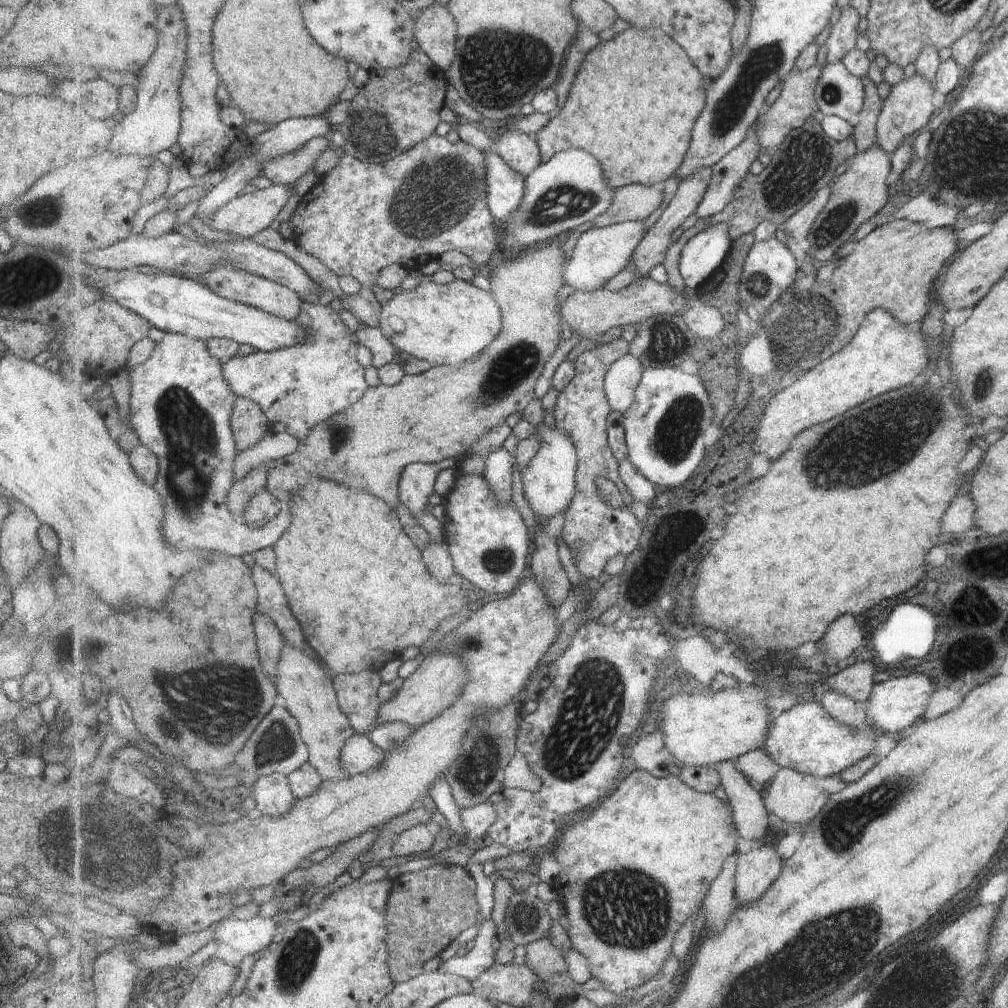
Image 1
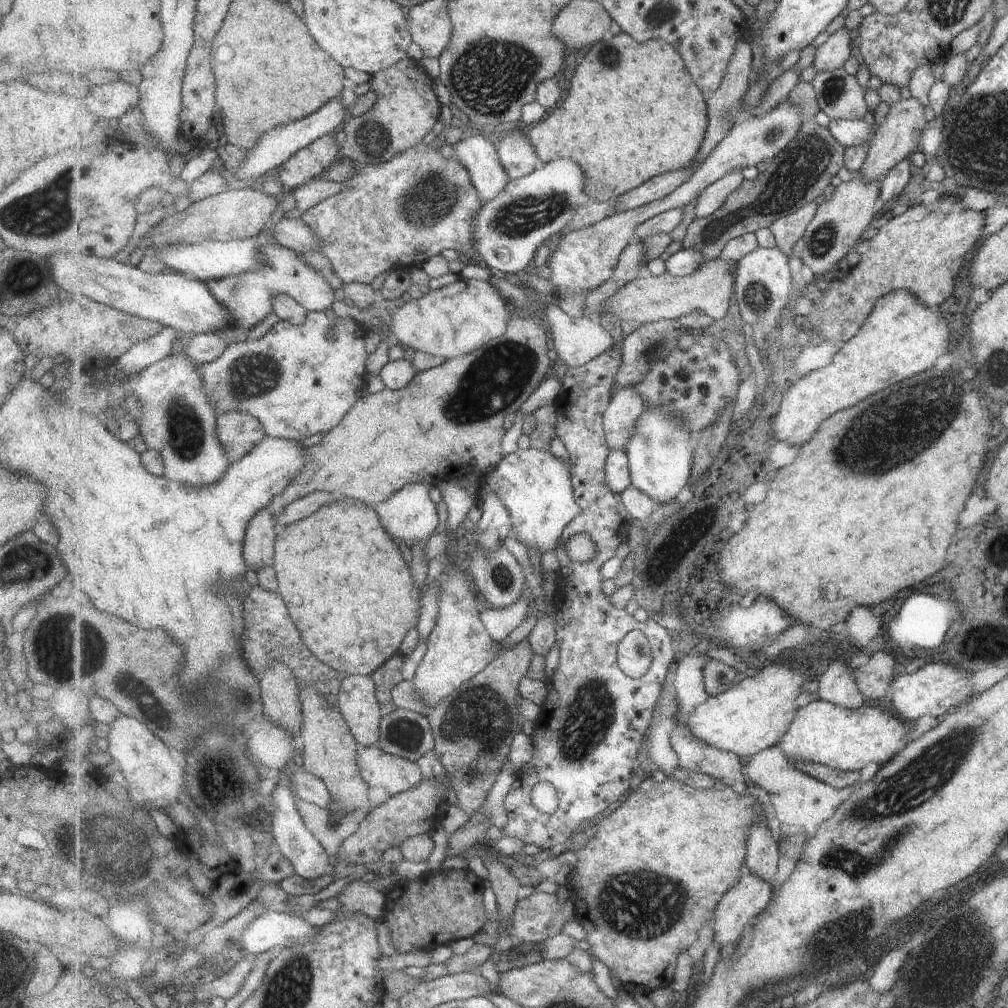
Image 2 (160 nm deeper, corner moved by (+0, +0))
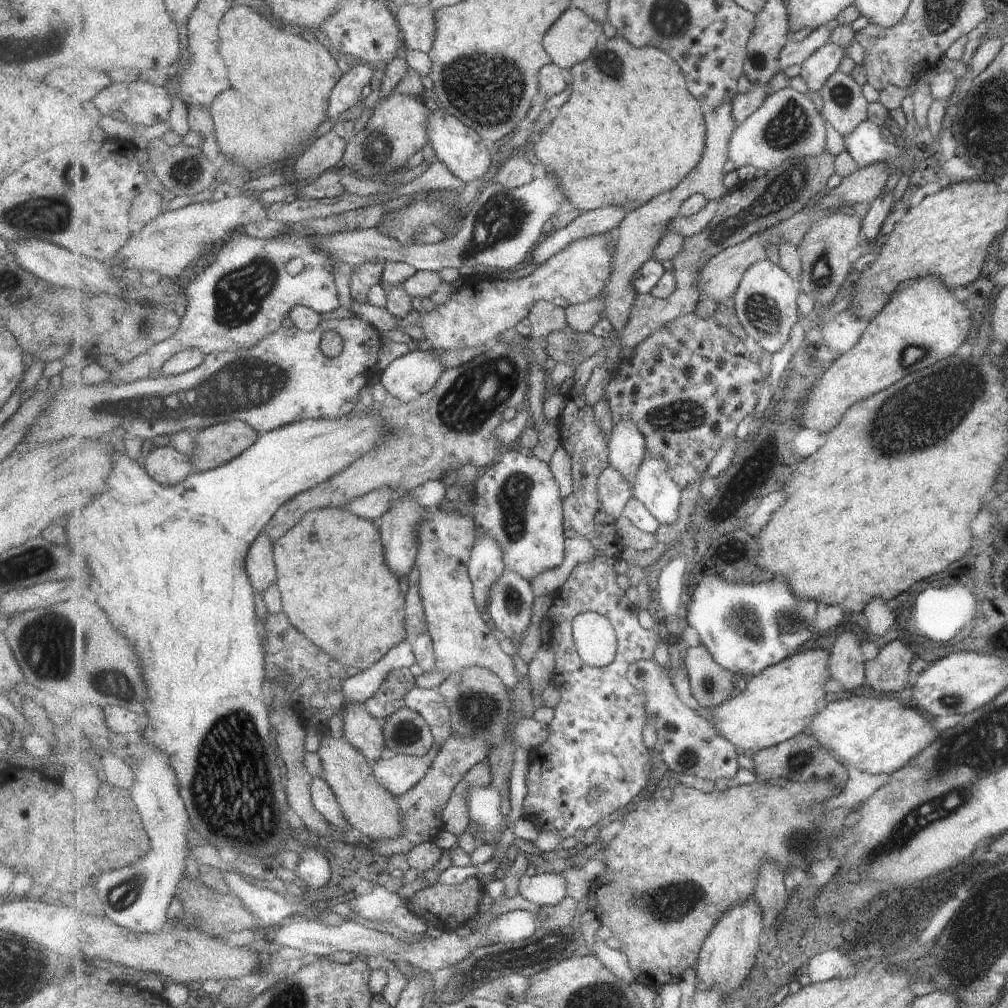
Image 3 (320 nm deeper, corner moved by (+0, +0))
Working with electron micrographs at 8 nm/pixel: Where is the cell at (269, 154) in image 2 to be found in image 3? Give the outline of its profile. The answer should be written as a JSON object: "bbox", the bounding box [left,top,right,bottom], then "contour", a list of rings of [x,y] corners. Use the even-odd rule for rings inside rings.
{"bbox":[329,61,373,118],"contour":[[[367,61],[356,62],[336,84],[330,98],[329,117],[339,118],[349,108],[362,101],[361,92],[373,78],[373,68]]]}

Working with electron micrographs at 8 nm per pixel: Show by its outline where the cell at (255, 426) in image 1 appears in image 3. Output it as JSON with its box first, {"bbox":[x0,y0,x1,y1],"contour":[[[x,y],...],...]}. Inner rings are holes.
{"bbox":[192,421,260,472],"contour":[[[227,421],[197,432],[198,450],[192,460],[193,472],[205,472],[231,462],[257,442],[260,433],[245,421]]]}

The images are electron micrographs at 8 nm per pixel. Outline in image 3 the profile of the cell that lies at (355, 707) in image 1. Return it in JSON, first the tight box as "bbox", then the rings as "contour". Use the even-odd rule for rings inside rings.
{"bbox":[343,704,386,760],"contour":[[[363,704],[345,705],[343,738],[358,748],[369,760],[381,759],[386,746],[384,728],[373,718]]]}

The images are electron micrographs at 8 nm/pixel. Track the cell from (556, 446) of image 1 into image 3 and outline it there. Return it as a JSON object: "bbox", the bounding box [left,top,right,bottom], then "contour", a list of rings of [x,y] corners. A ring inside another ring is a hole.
{"bbox":[473,446,566,582],"contour":[[[516,446],[502,452],[501,457],[484,472],[473,492],[473,517],[481,532],[501,545],[507,569],[533,582],[545,570],[561,566],[566,559],[566,528],[562,490],[550,466],[539,457],[519,453]]]}

